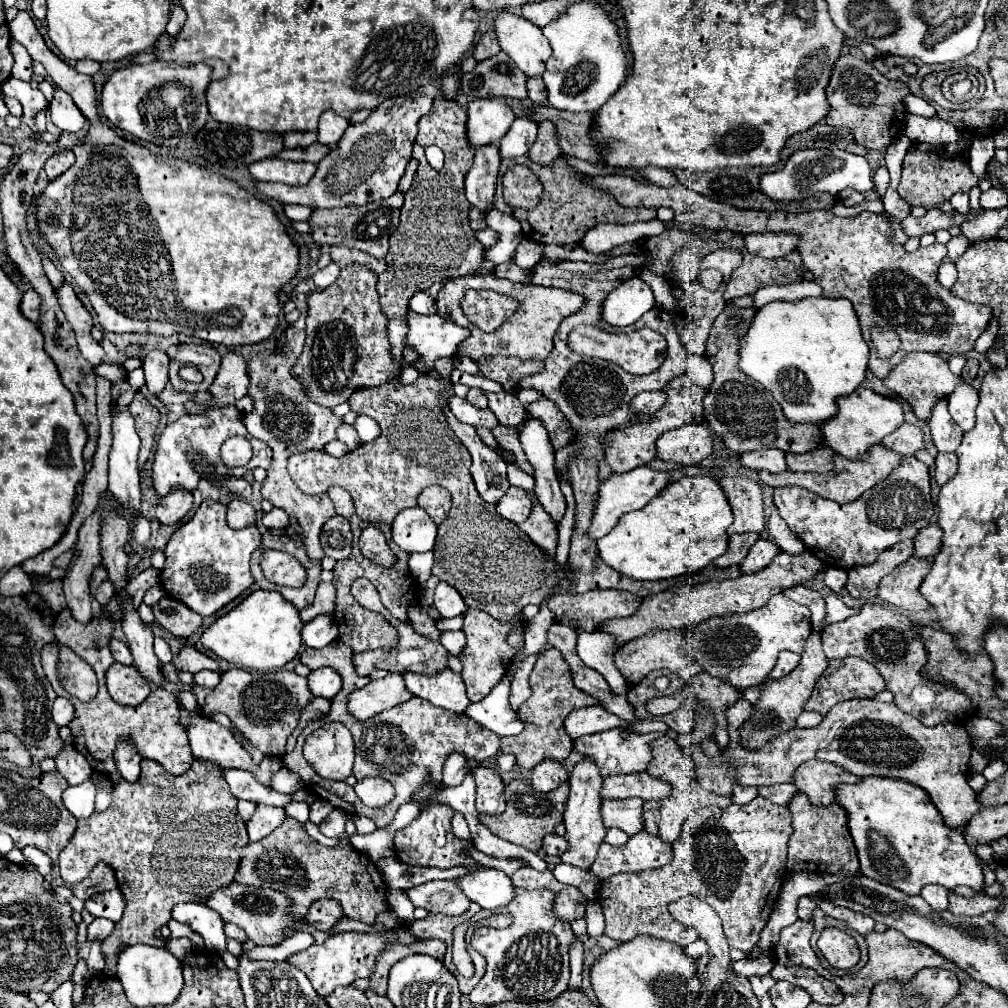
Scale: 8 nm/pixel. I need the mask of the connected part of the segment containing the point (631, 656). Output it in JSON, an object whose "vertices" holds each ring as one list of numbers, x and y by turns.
{"vertices":[[668,630,668,632,646,634,642,638,636,638,636,640,624,644,614,654,614,664,620,670,620,674,626,678,628,684,638,684,652,670,670,670,670,672,678,674,678,678,682,682,688,682,690,678,694,678,696,674,700,674,702,668,682,654,682,650,680,650,682,644,684,644,684,632,682,630]]}

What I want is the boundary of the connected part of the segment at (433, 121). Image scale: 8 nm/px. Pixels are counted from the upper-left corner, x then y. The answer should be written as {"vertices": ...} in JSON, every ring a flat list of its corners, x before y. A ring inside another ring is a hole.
{"vertices":[[436,96,432,112,420,118,416,142,422,146,435,145,444,152,444,166,434,176,414,176,400,214,400,224,390,236,390,250,386,270,378,276,376,290,380,294,380,308,388,318,388,338,392,358,404,366,404,312,408,312,408,300,412,294,430,288,434,282,448,278,478,274,486,248,476,240,470,224,470,204,464,196,464,176,472,164,474,150,464,136,466,108,450,98]]}

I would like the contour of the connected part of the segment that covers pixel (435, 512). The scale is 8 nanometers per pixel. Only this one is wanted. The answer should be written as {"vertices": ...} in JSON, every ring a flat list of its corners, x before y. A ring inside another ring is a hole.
{"vertices":[[428,486,418,496,418,506,426,510,436,524,442,524,452,506,452,498,450,498,450,492,444,490,442,486]]}

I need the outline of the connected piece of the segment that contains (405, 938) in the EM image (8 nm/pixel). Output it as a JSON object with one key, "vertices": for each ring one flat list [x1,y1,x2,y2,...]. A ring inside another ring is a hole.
{"vertices":[[398,926,388,932,342,932,328,938,328,948,310,946,304,952,288,956,286,962,300,968,320,996,330,996,338,986,350,986,358,978,368,978,374,968,374,958,380,954,380,948,384,948,386,940,400,940,402,944,416,942,406,926]]}

